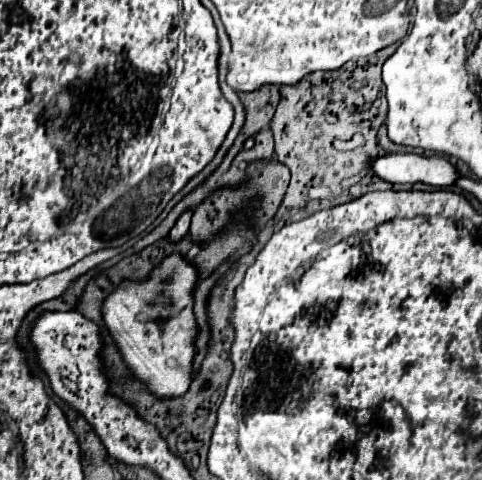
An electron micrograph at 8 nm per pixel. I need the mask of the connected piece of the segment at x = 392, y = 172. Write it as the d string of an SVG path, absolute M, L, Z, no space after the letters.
M390 153L370 159L372 171L390 183L428 183L436 187L452 185L458 175L454 167L440 157L420 157L414 153Z

